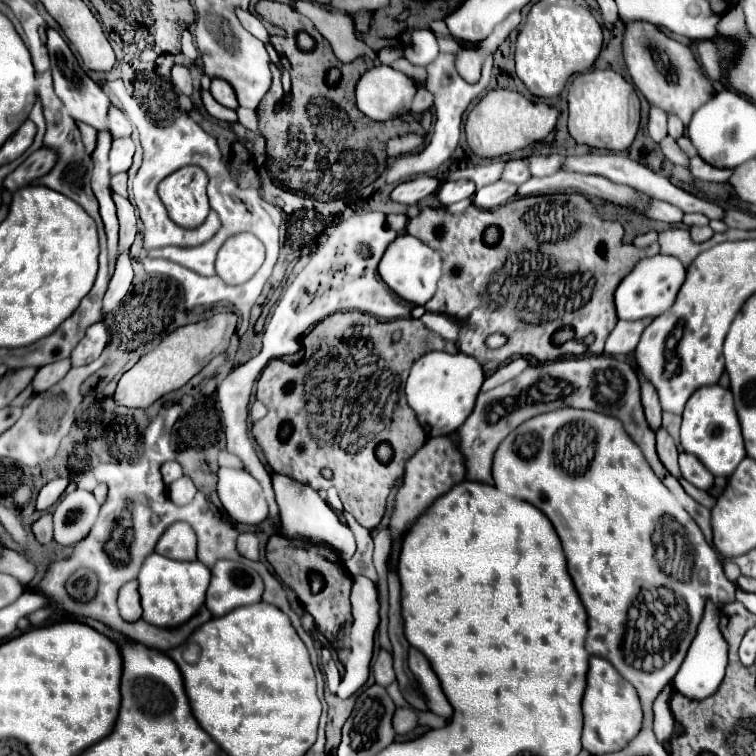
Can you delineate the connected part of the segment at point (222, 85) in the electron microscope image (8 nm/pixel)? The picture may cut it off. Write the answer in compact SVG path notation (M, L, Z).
M213 78L213 82L211 82L211 94L213 94L213 98L219 102L219 104L223 104L225 108L237 108L237 96L235 96L235 92L233 92L233 88L229 86L229 82L227 80L221 80L221 78Z

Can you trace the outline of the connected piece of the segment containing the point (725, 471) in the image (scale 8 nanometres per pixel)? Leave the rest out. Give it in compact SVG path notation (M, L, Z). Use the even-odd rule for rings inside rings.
M719 384L705 386L687 400L681 424L681 446L685 452L695 454L713 476L731 476L735 472L737 464L745 458L745 444L727 388L721 388Z

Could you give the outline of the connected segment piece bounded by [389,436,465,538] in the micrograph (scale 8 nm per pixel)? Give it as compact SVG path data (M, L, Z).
M439 436L439 438L429 438L413 458L407 460L407 470L405 470L405 478L403 478L403 486L395 496L395 508L391 514L391 536L403 536L411 524L427 510L427 506L433 504L435 498L439 498L441 494L445 494L451 486L459 484L465 480L465 466L463 466L463 458L457 450L457 446L447 438L447 436Z

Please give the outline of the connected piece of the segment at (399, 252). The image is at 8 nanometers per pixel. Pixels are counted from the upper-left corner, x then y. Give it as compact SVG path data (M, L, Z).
M401 234L385 250L385 254L379 262L379 274L381 274L381 280L387 282L387 286L397 296L401 296L403 300L407 300L411 304L423 306L435 294L437 280L441 276L441 258L425 242L419 242L419 238L415 238L411 234Z

